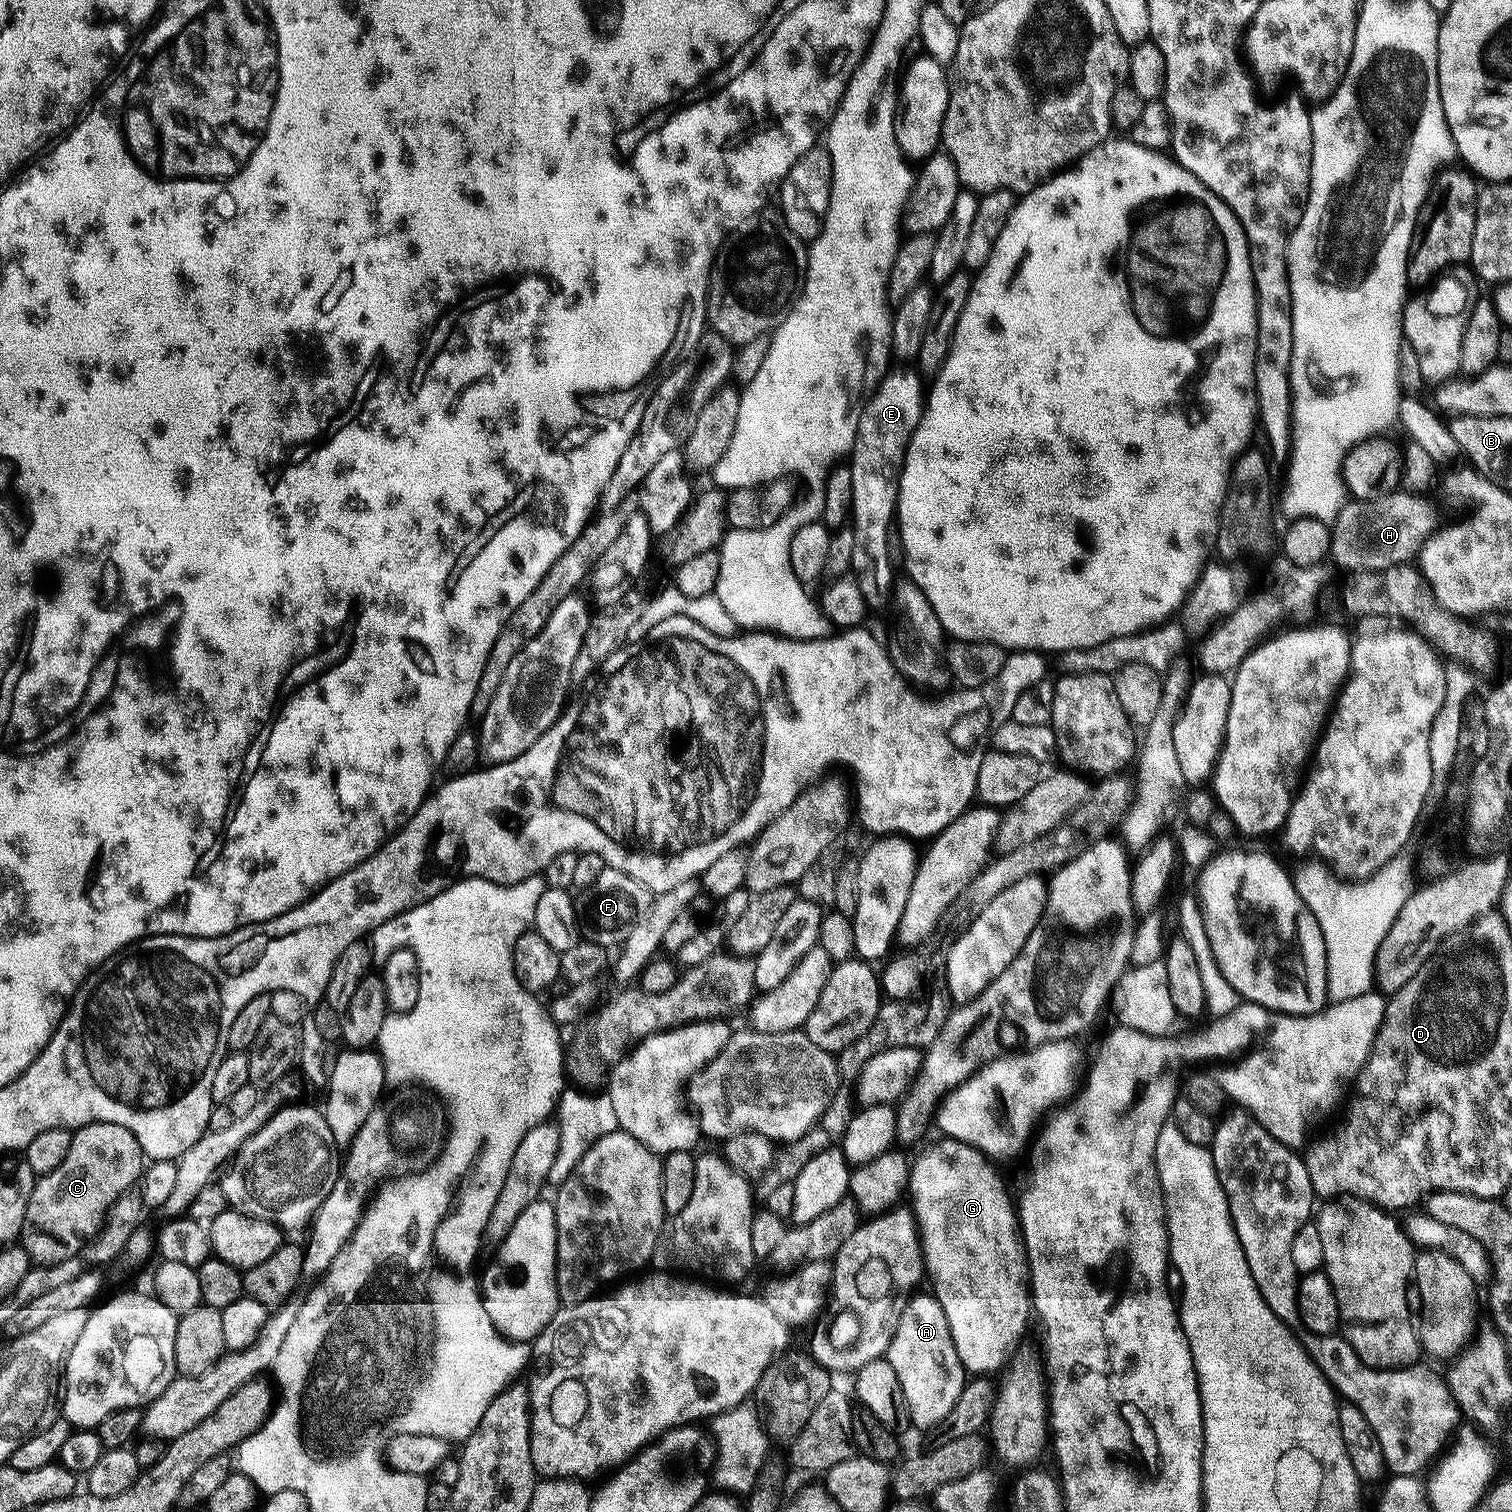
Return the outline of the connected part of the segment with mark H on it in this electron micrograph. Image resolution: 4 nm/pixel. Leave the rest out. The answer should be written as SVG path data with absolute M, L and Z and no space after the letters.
M1397 490L1373 500L1349 499L1336 515L1332 529L1330 560L1349 573L1369 572L1407 564L1436 530L1438 521L1424 498Z

